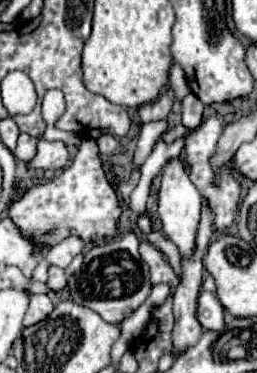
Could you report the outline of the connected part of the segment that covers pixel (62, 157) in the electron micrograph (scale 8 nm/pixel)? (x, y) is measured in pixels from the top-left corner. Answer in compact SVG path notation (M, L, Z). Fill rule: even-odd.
M44 138L38 140L38 150L36 156L28 162L28 168L32 170L48 170L48 168L64 168L70 160L70 154L64 146L64 142L48 142Z

